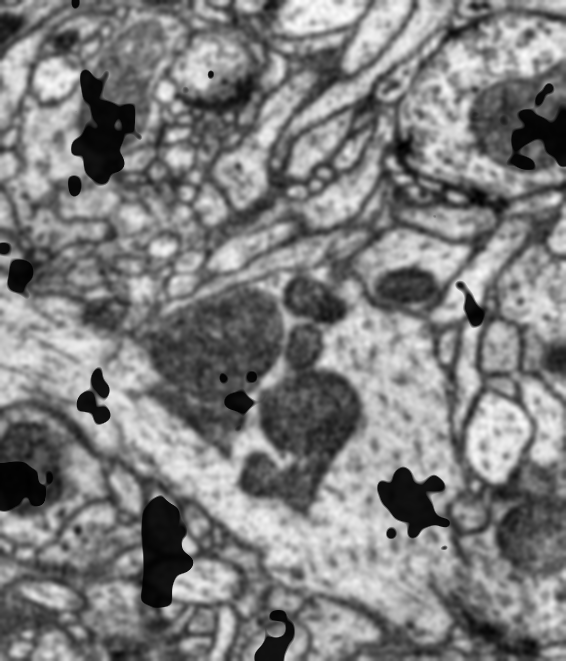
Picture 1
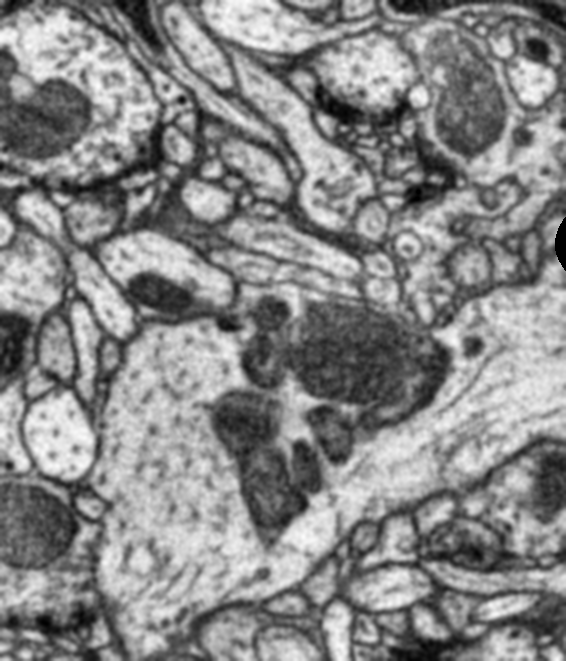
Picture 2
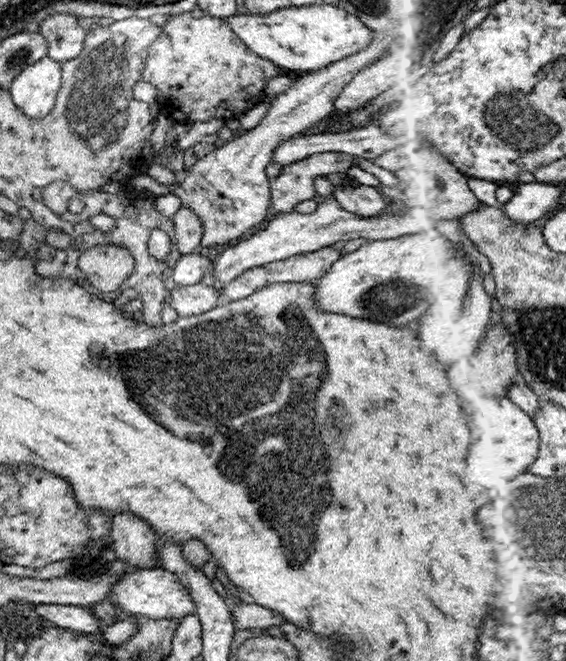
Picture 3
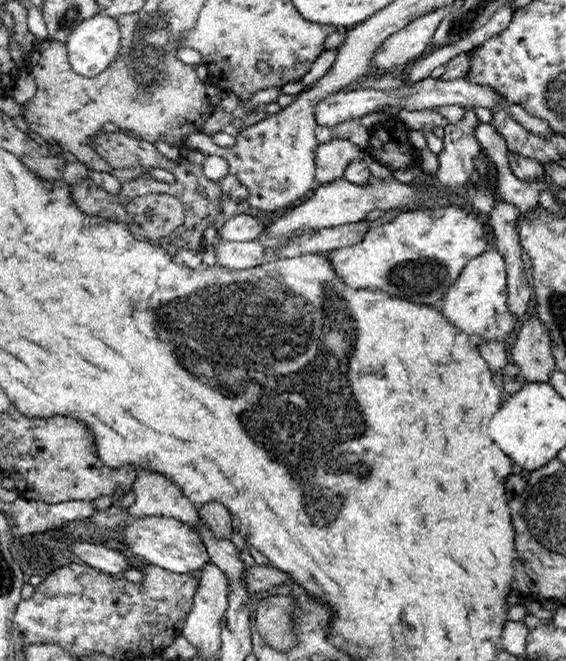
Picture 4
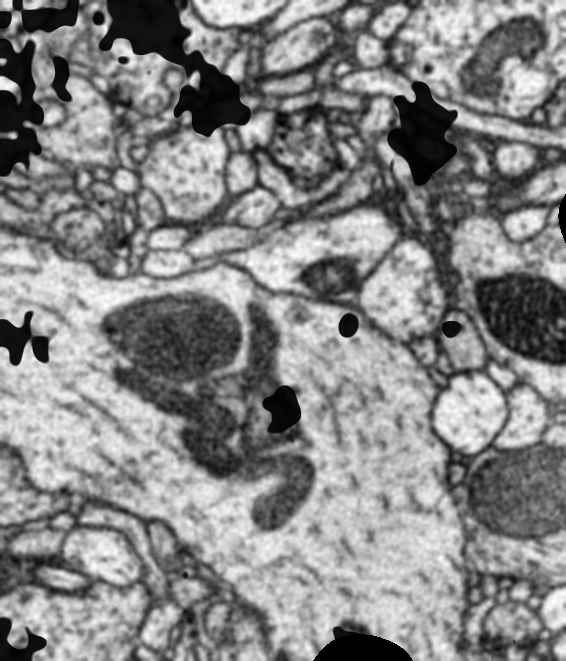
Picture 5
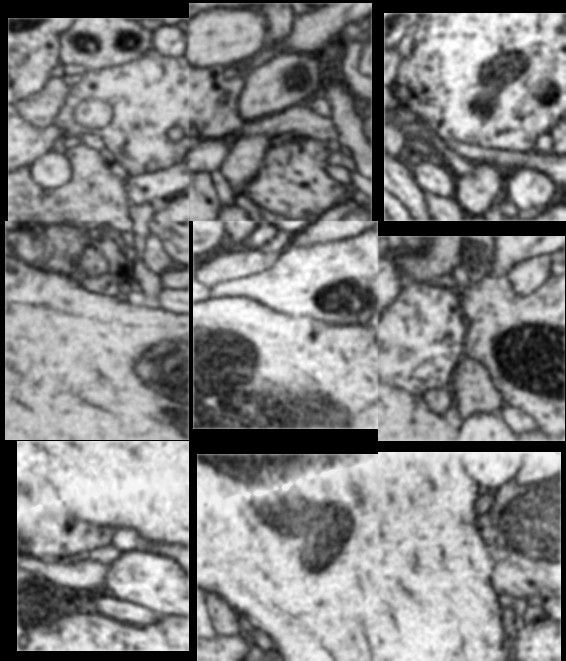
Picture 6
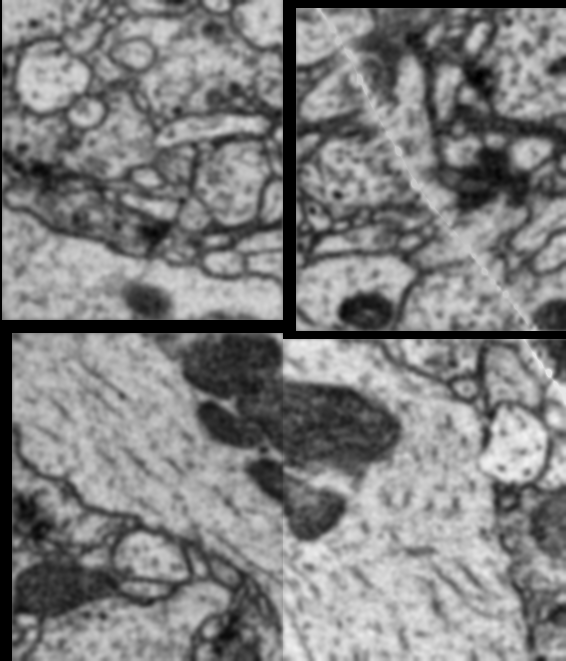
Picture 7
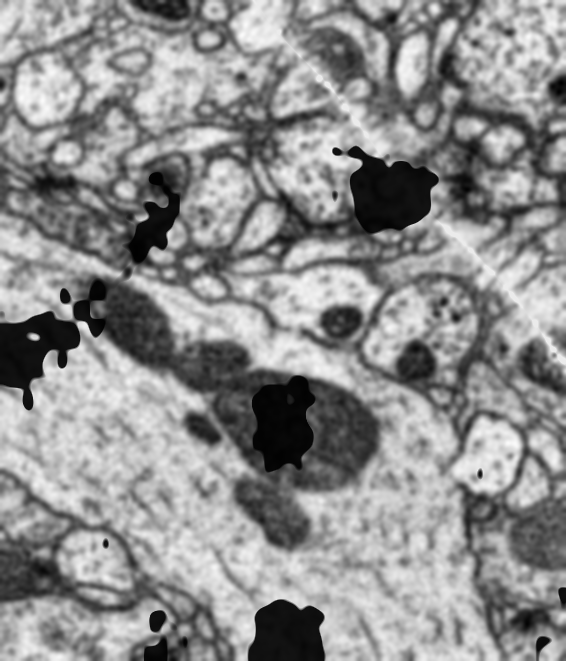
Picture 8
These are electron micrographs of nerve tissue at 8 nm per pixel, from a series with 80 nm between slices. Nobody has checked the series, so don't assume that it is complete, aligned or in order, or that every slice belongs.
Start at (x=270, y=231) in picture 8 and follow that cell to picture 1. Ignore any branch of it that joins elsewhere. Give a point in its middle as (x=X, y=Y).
(x=316, y=147)

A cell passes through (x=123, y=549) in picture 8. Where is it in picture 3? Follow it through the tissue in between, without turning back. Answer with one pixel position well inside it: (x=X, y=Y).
(x=147, y=592)

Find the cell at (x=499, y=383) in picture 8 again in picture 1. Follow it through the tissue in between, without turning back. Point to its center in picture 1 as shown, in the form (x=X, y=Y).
(x=501, y=350)

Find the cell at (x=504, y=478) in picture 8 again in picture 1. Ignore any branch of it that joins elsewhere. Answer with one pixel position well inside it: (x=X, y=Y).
(x=501, y=428)

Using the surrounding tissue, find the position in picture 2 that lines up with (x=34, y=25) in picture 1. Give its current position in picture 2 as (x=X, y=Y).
(x=558, y=29)

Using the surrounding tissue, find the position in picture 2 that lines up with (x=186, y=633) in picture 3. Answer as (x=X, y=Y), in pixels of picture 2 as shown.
(x=368, y=626)

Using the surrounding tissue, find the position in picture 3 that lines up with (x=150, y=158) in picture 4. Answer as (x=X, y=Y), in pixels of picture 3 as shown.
(x=100, y=203)

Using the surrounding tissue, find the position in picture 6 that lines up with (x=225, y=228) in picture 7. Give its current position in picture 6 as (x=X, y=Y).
(x=184, y=269)

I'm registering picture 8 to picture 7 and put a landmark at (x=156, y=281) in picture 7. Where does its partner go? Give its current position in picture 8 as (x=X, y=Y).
(x=138, y=299)

